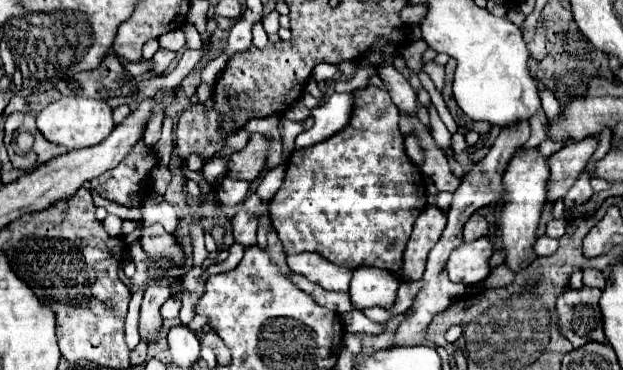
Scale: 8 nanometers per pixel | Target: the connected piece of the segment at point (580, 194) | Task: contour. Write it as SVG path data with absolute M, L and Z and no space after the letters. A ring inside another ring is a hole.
M582 171L580 177L574 181L574 185L570 187L568 195L564 197L564 203L566 207L572 207L572 205L580 205L584 201L588 201L592 197L592 187L590 187L590 181L588 181L588 173Z

